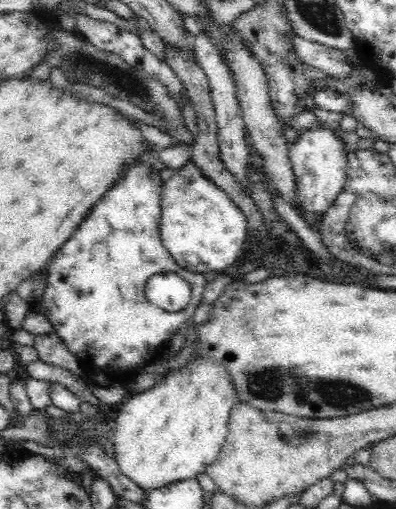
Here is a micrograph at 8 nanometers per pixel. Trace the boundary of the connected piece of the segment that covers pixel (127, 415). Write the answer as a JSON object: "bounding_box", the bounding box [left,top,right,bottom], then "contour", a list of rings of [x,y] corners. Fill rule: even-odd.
{"bounding_box":[111,358,235,492],"contour":[[[191,358],[183,370],[171,372],[163,382],[127,396],[117,407],[111,439],[119,471],[144,492],[205,473],[225,443],[235,400],[235,388],[223,365],[203,358]]]}

